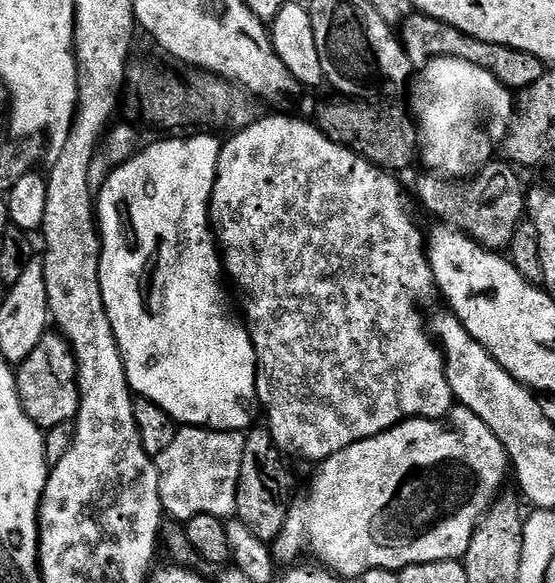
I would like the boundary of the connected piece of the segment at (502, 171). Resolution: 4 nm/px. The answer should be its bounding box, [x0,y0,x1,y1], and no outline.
[414,159,527,251]

